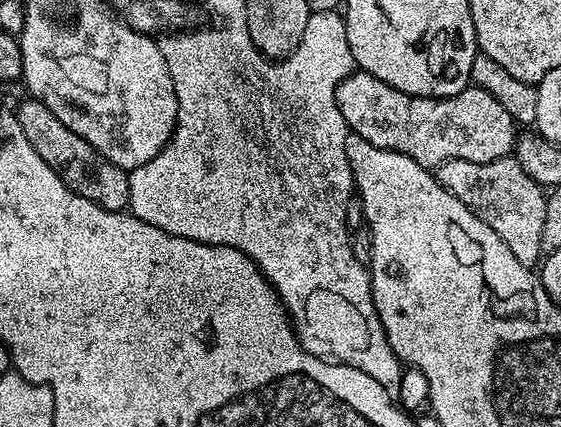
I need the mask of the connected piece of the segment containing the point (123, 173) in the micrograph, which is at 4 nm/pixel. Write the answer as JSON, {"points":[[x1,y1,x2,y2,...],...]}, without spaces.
{"points":[[26,99,17,108,17,116,21,123,21,131,25,131,25,139,29,139,33,151,53,167,53,171,74,193,89,199,89,203,97,203,97,207,108,209,114,213,124,212,129,206,128,170,117,167,117,163,109,163,105,155,101,155,77,131,65,127,45,103,34,99]]}

